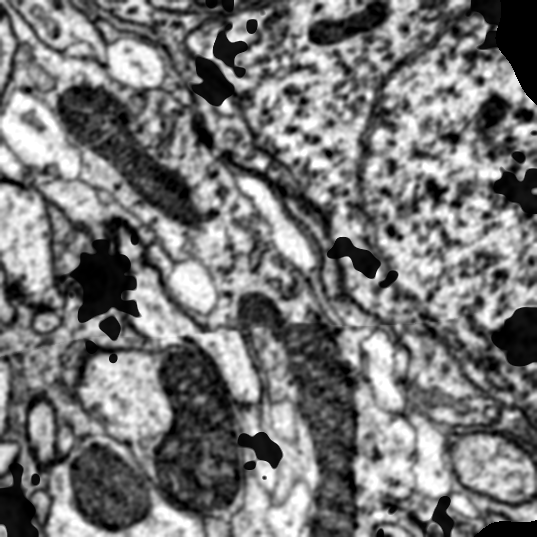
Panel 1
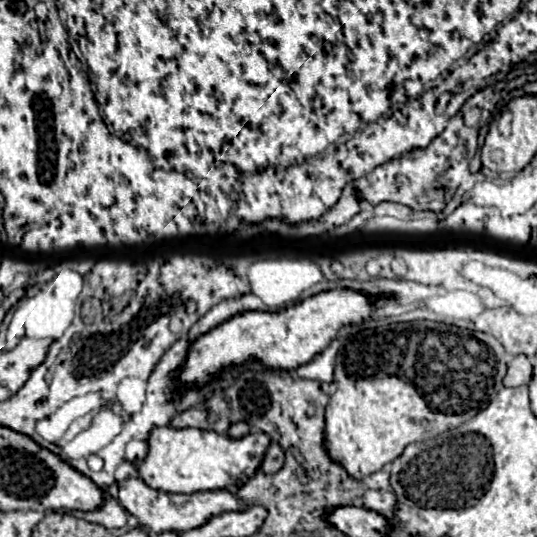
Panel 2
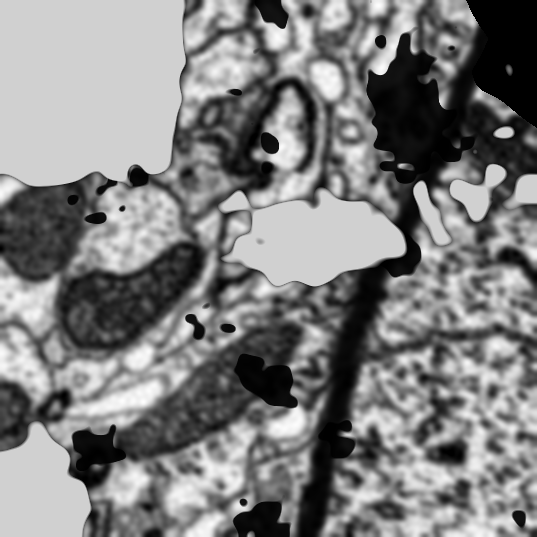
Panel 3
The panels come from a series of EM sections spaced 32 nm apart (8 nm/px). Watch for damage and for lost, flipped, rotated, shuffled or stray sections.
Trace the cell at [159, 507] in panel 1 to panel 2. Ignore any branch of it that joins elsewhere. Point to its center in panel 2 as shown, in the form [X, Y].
[504, 480]

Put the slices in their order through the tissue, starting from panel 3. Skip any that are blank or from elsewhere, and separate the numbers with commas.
3, 2, 1

